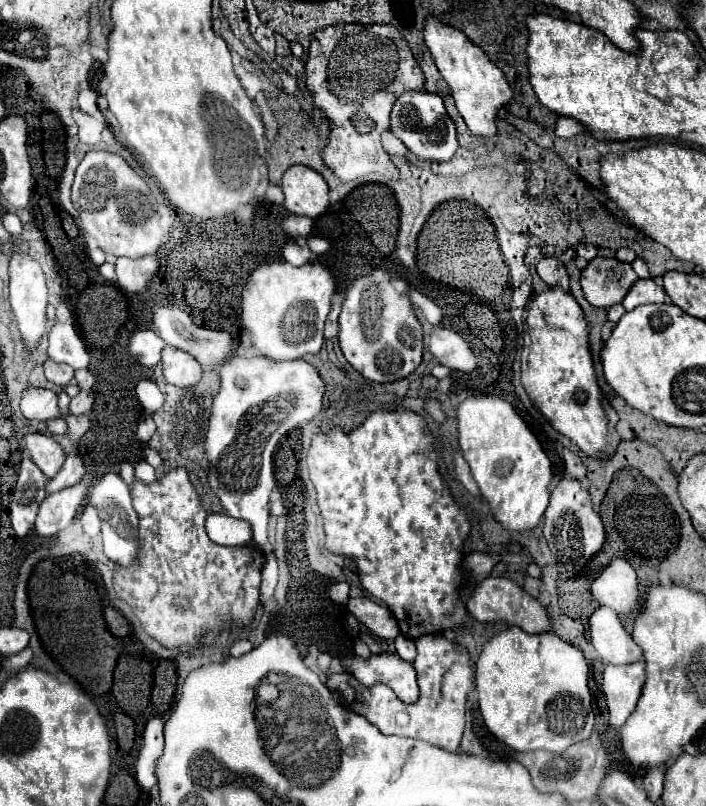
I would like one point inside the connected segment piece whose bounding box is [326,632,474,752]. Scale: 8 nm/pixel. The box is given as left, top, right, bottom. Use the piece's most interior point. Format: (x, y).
(445, 673)

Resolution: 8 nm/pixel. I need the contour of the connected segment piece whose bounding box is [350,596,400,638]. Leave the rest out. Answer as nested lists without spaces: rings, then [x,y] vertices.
[[[350,598],[350,612],[380,638],[396,638],[400,634],[398,622],[390,610],[386,606],[378,606],[370,598]]]

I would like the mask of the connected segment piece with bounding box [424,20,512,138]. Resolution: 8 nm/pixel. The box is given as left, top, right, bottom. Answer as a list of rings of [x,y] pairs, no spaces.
[[[428,20],[424,28],[424,40],[432,52],[432,58],[440,74],[448,82],[452,96],[456,100],[456,108],[464,118],[466,126],[470,128],[470,132],[478,138],[496,138],[498,110],[506,108],[508,102],[512,100],[512,90],[502,70],[496,68],[478,46],[474,46],[460,30],[452,26],[440,24],[436,20]]]

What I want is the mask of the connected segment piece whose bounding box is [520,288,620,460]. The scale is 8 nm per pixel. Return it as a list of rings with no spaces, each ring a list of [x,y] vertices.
[[[548,288],[528,302],[526,328],[532,344],[526,360],[522,360],[520,376],[528,398],[552,428],[570,438],[586,456],[612,458],[620,444],[614,428],[618,414],[598,388],[582,308],[572,294],[560,288]]]

